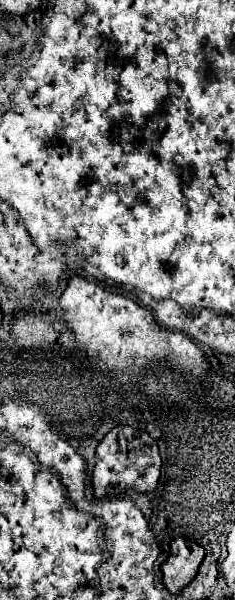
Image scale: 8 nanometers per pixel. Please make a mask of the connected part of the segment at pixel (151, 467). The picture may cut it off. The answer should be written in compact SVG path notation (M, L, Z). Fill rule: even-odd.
M117 425L113 427L97 447L93 467L93 489L95 497L113 497L127 489L149 493L157 487L161 475L161 457L155 439L135 427Z

